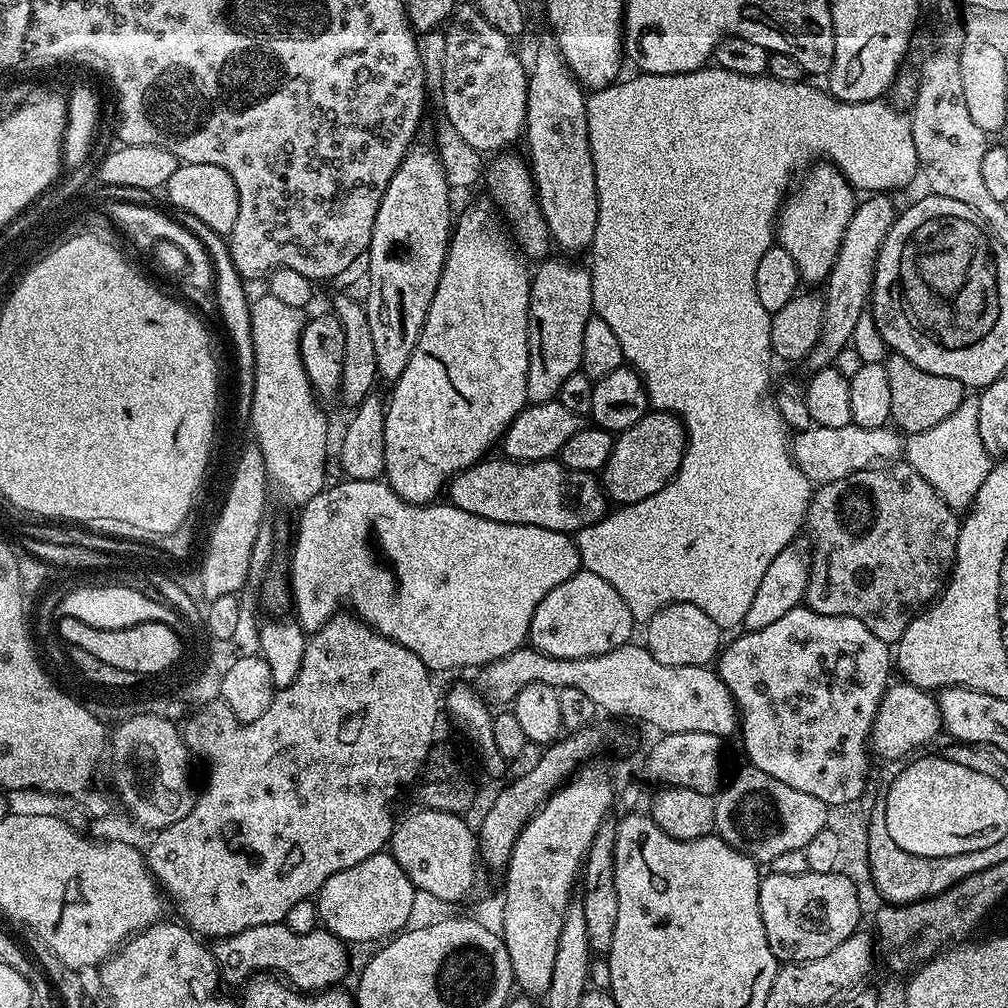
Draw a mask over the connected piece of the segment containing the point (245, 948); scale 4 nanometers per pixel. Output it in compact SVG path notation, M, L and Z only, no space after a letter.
M287 923L267 924L266 926L250 926L233 936L219 937L211 945L212 957L220 967L220 979L225 985L240 984L252 979L257 974L279 974L291 987L301 992L322 992L341 983L340 979L348 972L349 945L339 940L326 930L320 932L295 932L287 928Z

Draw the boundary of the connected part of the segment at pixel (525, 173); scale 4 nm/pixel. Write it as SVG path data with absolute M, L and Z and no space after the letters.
M508 154L497 155L493 159L497 160L493 164L489 163L486 168L486 183L488 182L488 192L492 195L493 200L491 203L495 205L499 215L506 221L515 243L525 257L547 257L549 255L548 248L550 249L550 237L546 222L540 213L540 203L536 201L536 185L532 182L529 165L523 155L504 155Z

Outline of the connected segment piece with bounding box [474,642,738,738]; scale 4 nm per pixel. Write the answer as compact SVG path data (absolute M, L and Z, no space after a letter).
M629 642L610 650L606 654L598 654L594 658L550 658L542 654L537 648L525 646L514 650L514 654L506 654L506 658L498 658L494 662L484 665L479 669L475 687L489 701L515 700L518 690L522 686L530 686L534 682L542 682L546 686L555 688L573 688L583 690L594 701L594 706L601 712L609 712L612 716L633 716L652 728L657 728L657 733L667 734L670 732L701 732L702 734L714 734L721 738L735 733L738 728L738 713L736 703L730 694L730 690L722 682L719 671L711 667L699 664L698 666L662 666L658 658L648 653L647 647Z

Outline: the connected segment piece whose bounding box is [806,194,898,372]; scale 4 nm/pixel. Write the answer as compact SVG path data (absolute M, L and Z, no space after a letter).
M872 194L857 203L854 214L846 226L842 236L842 246L834 258L834 266L830 270L826 283L823 285L822 299L822 330L818 342L806 357L806 364L812 372L835 365L840 351L847 349L852 343L854 326L858 316L865 312L870 302L872 283L876 273L876 259L880 253L882 242L897 218L898 208L892 205L891 195Z

